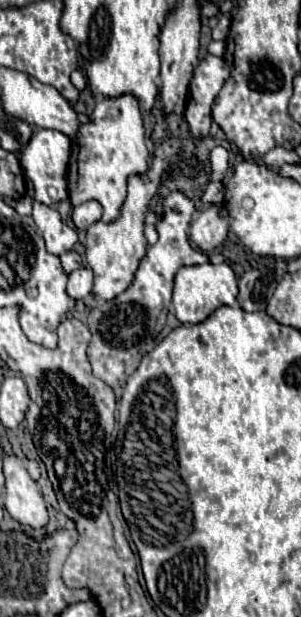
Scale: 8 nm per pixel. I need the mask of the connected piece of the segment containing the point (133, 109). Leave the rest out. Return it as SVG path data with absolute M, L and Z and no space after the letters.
M122 94L122 98L102 98L96 104L90 118L92 120L88 124L82 124L78 136L72 140L72 156L68 166L68 192L74 206L80 206L86 200L98 200L104 208L102 220L112 222L118 218L120 206L126 200L126 178L130 174L140 174L148 170L150 152L144 140L144 124L142 124L138 98L134 98L132 94Z

